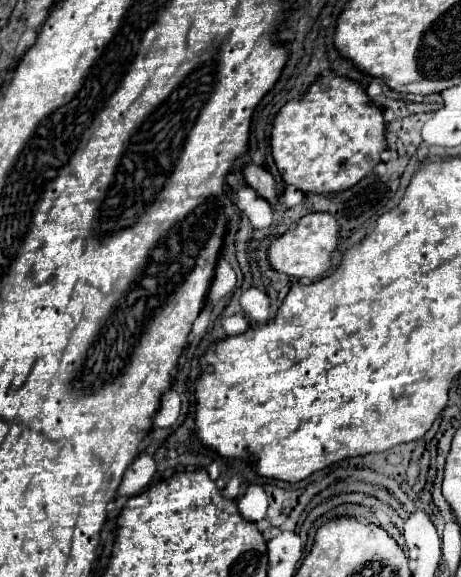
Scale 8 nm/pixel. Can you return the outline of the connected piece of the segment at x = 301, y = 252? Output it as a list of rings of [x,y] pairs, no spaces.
[[[324,212],[306,214],[286,234],[282,234],[280,238],[270,242],[268,262],[270,262],[272,270],[276,270],[276,272],[296,276],[296,278],[316,280],[328,270],[330,256],[332,256],[336,246],[338,246],[338,222],[336,222],[336,218],[332,214],[324,214]]]

